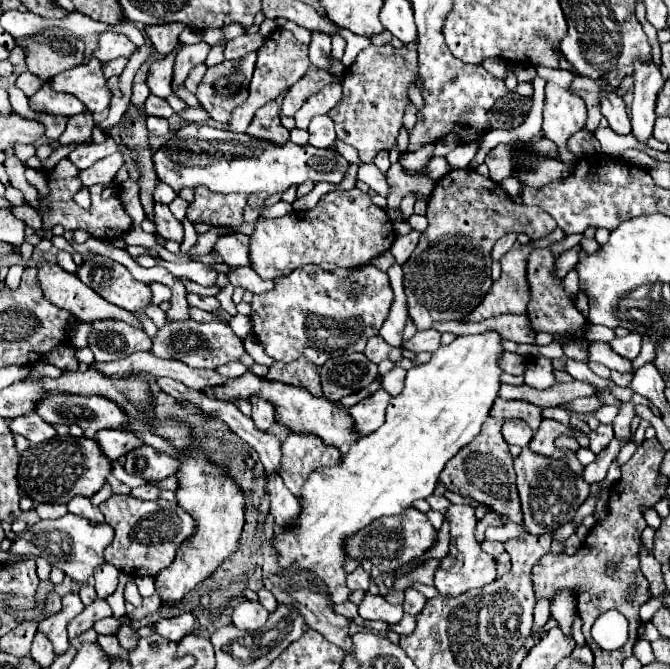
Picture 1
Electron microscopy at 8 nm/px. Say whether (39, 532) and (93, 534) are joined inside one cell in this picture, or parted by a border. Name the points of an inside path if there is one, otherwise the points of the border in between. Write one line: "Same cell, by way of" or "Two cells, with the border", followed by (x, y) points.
Same cell, by way of (59, 525)

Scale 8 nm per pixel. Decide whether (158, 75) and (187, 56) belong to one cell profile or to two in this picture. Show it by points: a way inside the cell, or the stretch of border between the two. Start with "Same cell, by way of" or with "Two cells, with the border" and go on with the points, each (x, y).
Two cells, with the border (174, 89), (172, 87), (173, 68), (178, 48)

